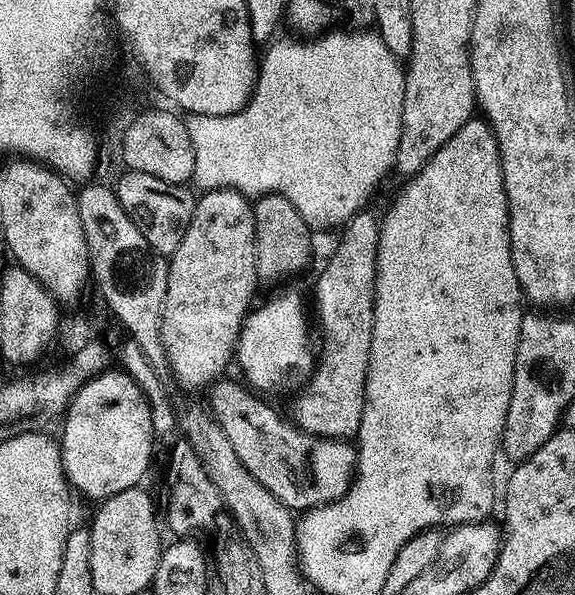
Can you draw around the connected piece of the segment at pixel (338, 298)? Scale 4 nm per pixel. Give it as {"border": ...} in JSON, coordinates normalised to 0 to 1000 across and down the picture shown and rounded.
{"border":[[[624,356],[590,388],[591,402],[570,434],[570,442],[550,467],[550,534],[557,539],[557,610],[543,637],[508,682],[506,708],[534,729],[553,729],[560,736],[612,739],[626,728],[630,686],[633,684],[633,647],[643,612],[643,565],[650,551],[650,497],[654,496],[654,439],[661,376],[656,361]]]}

